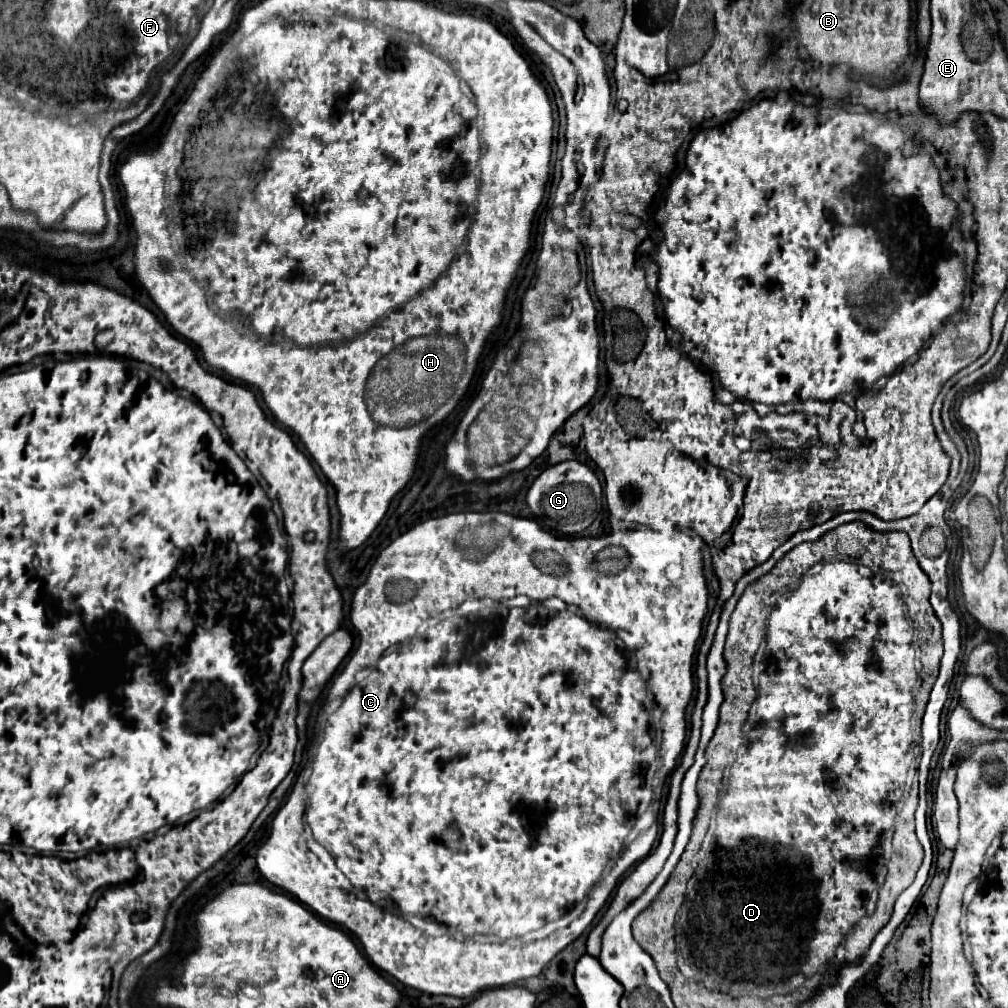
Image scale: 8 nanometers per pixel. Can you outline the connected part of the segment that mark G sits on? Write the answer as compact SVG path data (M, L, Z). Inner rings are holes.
M567 460L543 470L527 492L527 506L539 522L543 522L551 532L571 536L589 528L599 516L603 492L597 474L583 462Z

